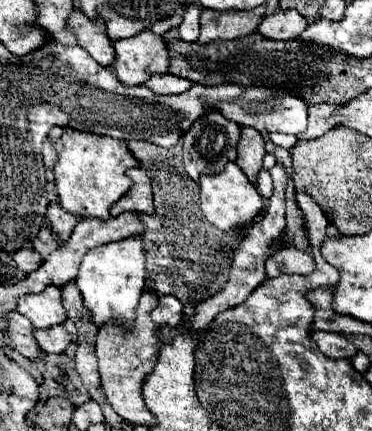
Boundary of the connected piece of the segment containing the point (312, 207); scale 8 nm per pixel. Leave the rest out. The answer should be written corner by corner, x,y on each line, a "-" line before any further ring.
296,191
294,197
296,197
296,205
298,205
300,211
302,211
304,231
306,231
306,237
308,237
308,241
310,241
310,249
312,249
312,235
316,235
316,241
324,241
324,239
326,239
328,219
322,215
322,209
320,209
308,195

